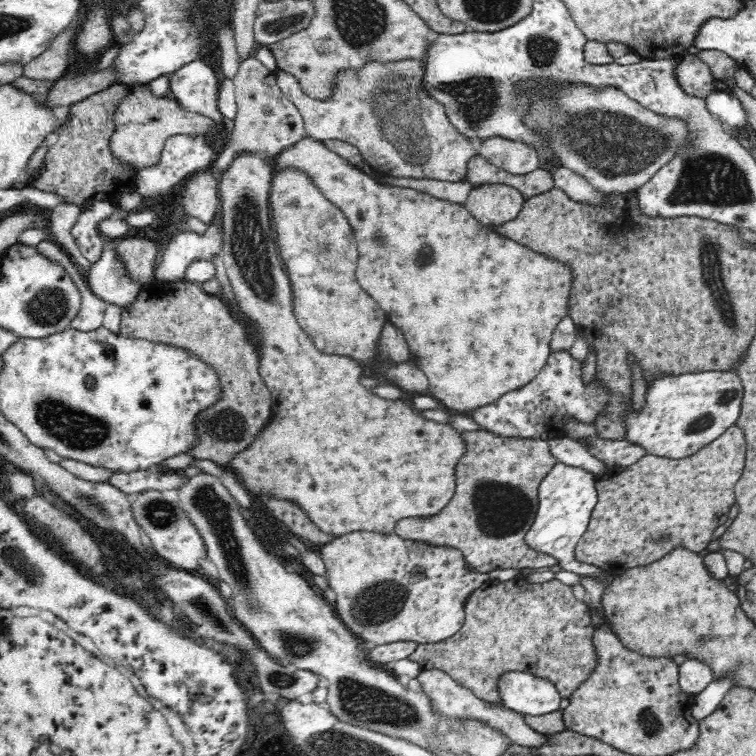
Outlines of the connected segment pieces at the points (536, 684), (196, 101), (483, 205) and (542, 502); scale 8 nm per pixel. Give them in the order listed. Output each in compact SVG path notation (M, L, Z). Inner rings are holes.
M514 672L502 678L500 687L502 687L502 699L514 712L530 718L542 718L548 714L563 712L560 704L562 695L547 680Z
M198 59L182 66L168 75L172 98L185 111L204 114L223 122L223 115L217 108L218 74L206 62Z
M486 186L474 189L464 207L478 222L492 227L520 218L527 200L510 186Z
M556 464L540 486L538 514L532 528L525 536L525 545L531 552L537 552L537 554L560 561L562 569L573 572L579 577L602 579L605 586L608 587L614 581L614 574L594 568L594 566L578 564L574 558L574 550L582 540L582 536L586 534L590 520L592 520L592 512L598 504L597 480L598 474L585 468L572 468Z

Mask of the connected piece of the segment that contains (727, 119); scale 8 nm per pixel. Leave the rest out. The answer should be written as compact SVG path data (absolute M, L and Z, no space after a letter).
M714 90L705 98L708 113L739 131L749 131L749 122L742 102L732 90Z

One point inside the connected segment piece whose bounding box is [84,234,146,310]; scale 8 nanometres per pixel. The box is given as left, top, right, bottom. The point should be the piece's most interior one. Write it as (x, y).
(110, 278)

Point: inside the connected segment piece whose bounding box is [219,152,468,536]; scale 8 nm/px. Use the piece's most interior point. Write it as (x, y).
(357, 463)

